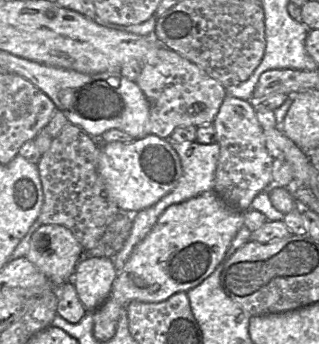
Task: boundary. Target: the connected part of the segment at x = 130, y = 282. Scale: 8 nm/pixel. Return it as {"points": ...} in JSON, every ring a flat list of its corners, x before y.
{"points":[[214,190,166,208,150,232,133,249,123,269,113,281,110,297,122,305,131,301,156,303,173,294,196,287,223,261,236,233,244,225,244,211,227,204]]}

